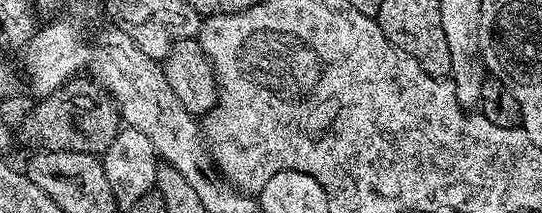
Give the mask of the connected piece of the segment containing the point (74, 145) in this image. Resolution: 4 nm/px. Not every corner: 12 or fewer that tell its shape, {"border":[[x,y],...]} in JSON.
{"border":[[78,75],[40,98],[19,141],[104,155],[123,128],[112,95]]}

